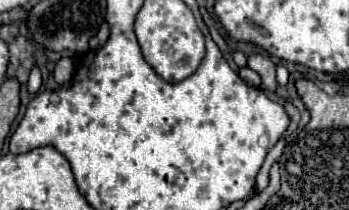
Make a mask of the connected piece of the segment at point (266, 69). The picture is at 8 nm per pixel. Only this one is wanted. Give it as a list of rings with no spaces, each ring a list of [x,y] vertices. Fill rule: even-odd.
[[[252,54],[252,56],[248,58],[248,66],[250,66],[254,72],[260,74],[260,78],[262,78],[260,88],[262,88],[262,90],[270,90],[270,92],[276,90],[276,66],[274,66],[268,58],[264,58],[264,56],[260,56],[260,54]]]

